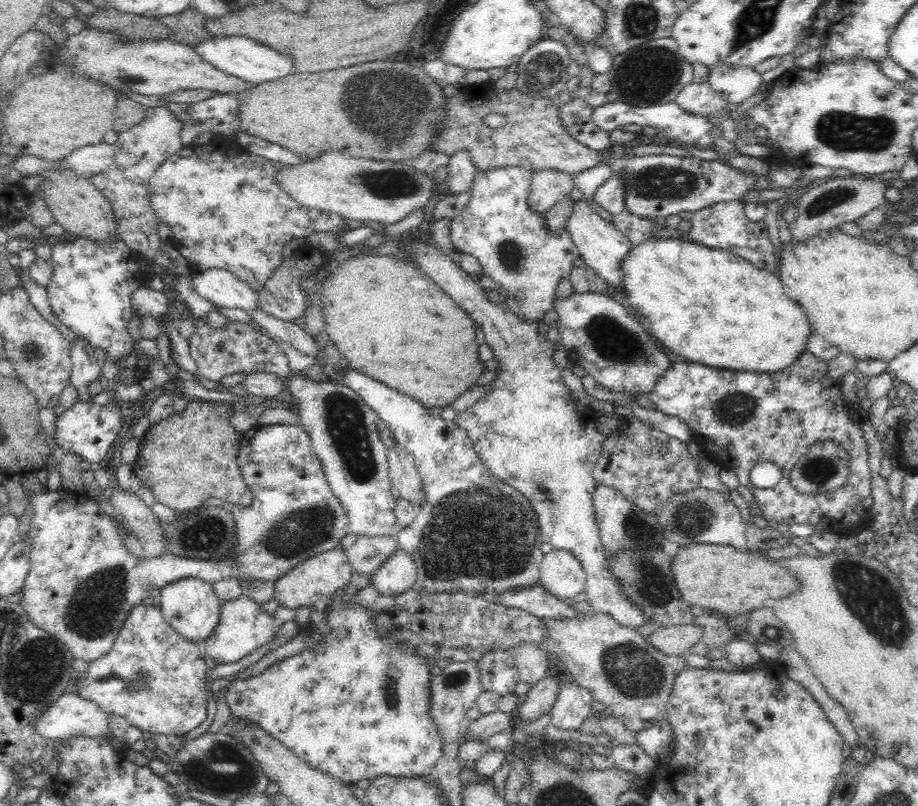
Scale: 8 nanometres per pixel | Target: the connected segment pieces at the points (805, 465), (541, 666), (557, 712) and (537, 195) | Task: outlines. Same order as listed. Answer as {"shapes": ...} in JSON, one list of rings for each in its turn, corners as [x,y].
{"shapes":[[[[831,438],[816,441],[790,470],[790,485],[800,494],[833,493],[844,486],[853,469],[852,458]]],[[[520,645],[512,649],[514,661],[518,665],[519,680],[530,685],[531,690],[551,672],[548,654],[538,645]]],[[[562,682],[560,696],[552,706],[550,724],[562,731],[578,731],[588,717],[600,712],[588,690],[579,688],[576,683]]],[[[542,169],[533,172],[530,193],[527,199],[530,211],[544,216],[550,208],[562,201],[573,189],[571,175],[554,172],[554,169]]]]}

